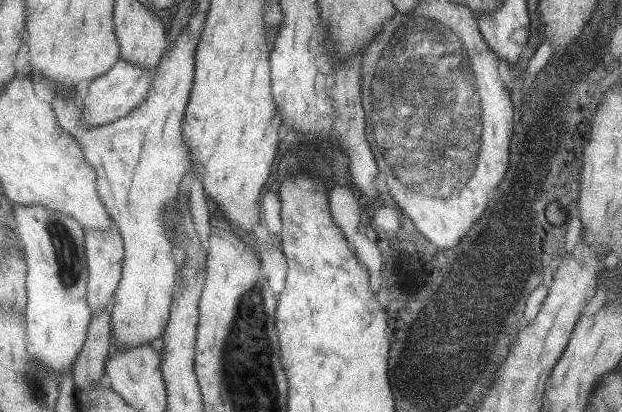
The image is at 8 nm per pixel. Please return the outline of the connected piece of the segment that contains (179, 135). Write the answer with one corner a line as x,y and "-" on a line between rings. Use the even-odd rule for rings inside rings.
189,26
183,28
183,32
179,34
179,37
176,39
172,48
165,54
161,59
161,62
158,67
158,73
156,76
156,82
153,83
152,90
149,91
149,98
145,103
141,103
139,108
133,109
127,116
112,122
111,124
95,125
90,127
84,121
84,106
80,103
74,102
71,98
60,98
54,97
52,99
52,105
54,106
58,121
62,128
67,131
69,134
73,134
73,138
76,138
80,145
82,146
83,152
85,153
86,159
88,162
96,168
98,174
98,191
100,192
101,198
105,203
105,206
108,208
110,216
113,218
114,223
119,226
119,232
124,240
124,246
126,251
126,258
124,262
124,275
122,276
120,286
116,292
116,296
113,300
112,307
112,319
114,324
114,346
115,348
119,347
120,352
128,349
129,347
141,346
142,344
147,344
151,342
155,337
162,338
165,332
165,327
169,324
169,319
171,316
171,309
173,302
175,302
175,296
178,288
178,279
179,279
179,265
178,265
178,256
175,254
173,248
173,242
167,234
166,226
164,225
164,210
166,206
178,198
178,195
181,193
182,187
186,184
187,171
191,169
192,165
192,150
190,149
190,144
186,141
186,136
184,133
184,124
186,119
186,113
188,112
188,106
190,100
192,99
192,90
194,87
194,82
196,79
196,52
198,44
200,43
200,38
202,31
199,35
191,35
188,31

